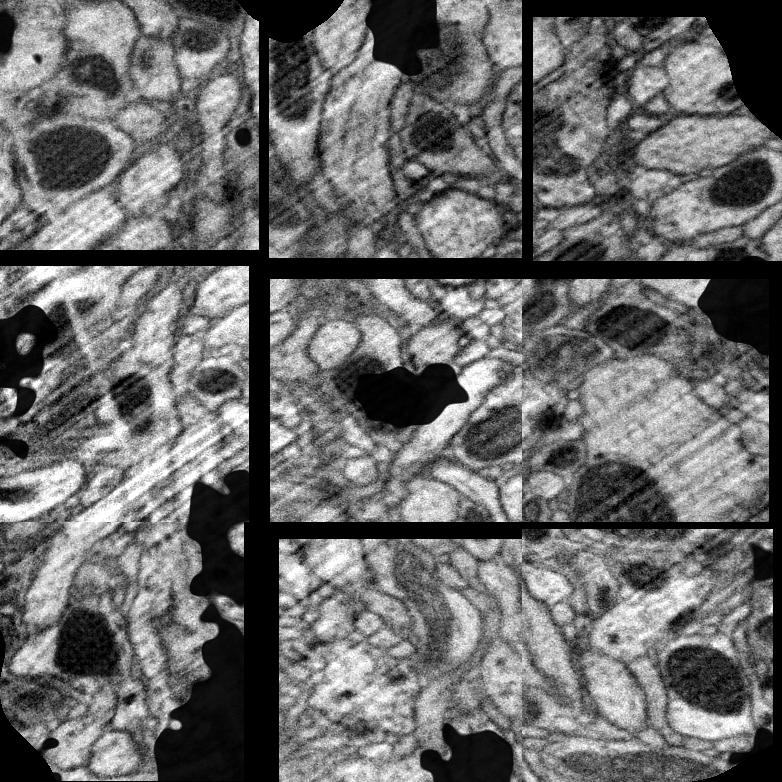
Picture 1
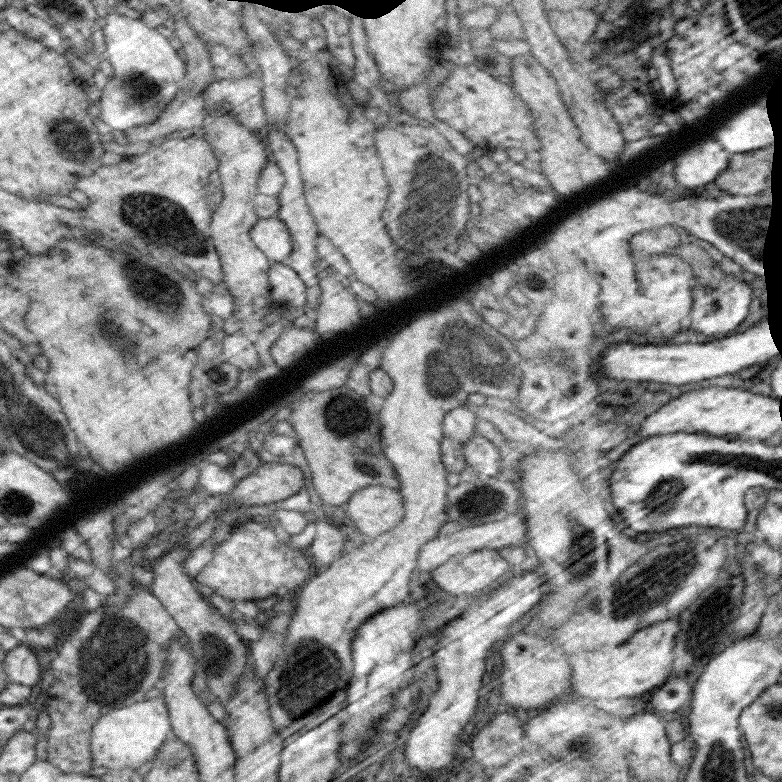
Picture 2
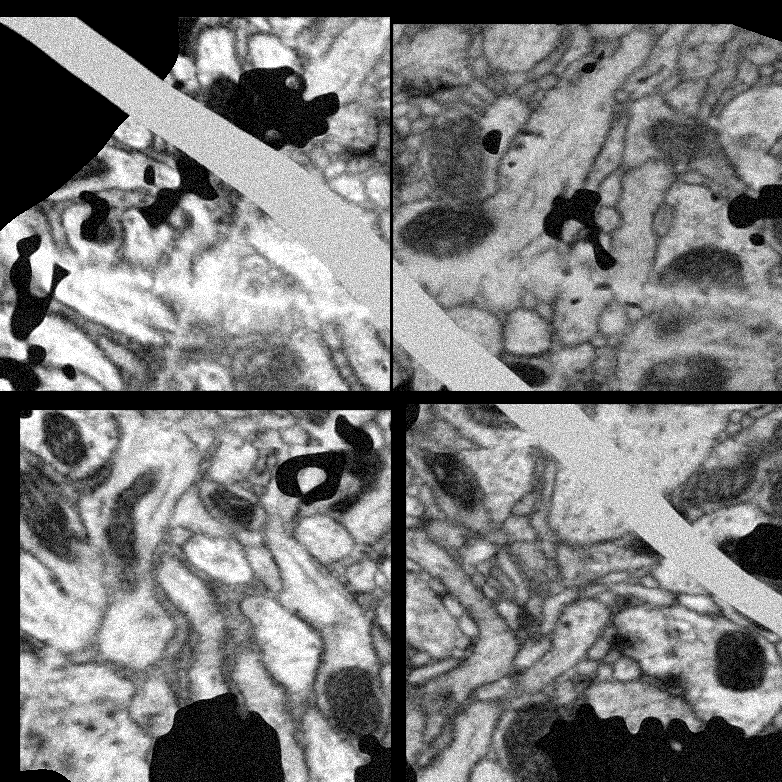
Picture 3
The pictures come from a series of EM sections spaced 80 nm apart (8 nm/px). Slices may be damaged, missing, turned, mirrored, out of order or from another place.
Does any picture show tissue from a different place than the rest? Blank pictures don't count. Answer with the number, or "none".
none

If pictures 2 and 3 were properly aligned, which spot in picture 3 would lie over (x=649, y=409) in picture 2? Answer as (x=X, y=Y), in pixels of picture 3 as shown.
(x=109, y=355)

